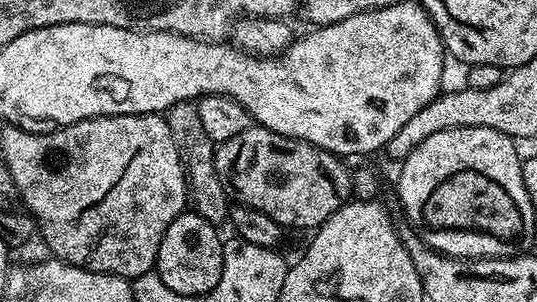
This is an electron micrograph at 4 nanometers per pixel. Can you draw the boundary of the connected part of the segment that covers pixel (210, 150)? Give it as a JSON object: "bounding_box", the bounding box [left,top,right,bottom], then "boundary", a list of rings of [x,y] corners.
{"bounding_box":[166,102,230,223],"boundary":[[[196,102],[174,104],[166,111],[166,117],[170,136],[174,136],[174,144],[184,165],[184,180],[188,184],[188,202],[191,209],[210,223],[224,222],[229,217],[230,199],[222,188],[222,180],[218,180],[216,146],[210,136],[206,136],[206,128],[202,128],[202,116],[198,116]]]}

